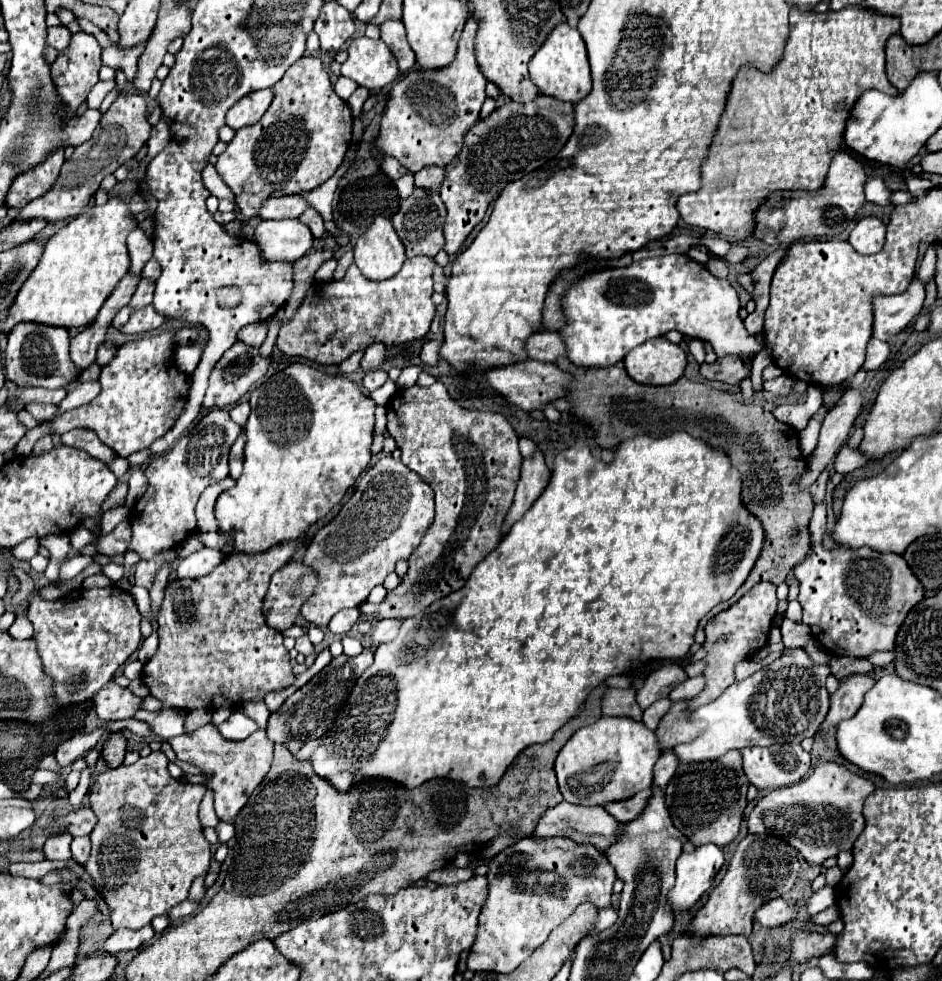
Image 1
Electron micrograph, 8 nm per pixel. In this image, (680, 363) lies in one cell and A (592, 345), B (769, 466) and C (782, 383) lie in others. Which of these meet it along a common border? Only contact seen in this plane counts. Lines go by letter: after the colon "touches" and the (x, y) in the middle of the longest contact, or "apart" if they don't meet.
A: touches (641, 344)
B: touches (646, 383)
C: apart

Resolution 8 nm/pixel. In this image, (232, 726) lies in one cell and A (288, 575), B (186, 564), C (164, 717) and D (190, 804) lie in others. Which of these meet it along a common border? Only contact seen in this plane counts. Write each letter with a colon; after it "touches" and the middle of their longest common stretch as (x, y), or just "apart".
A: apart
B: apart
C: apart
D: apart

